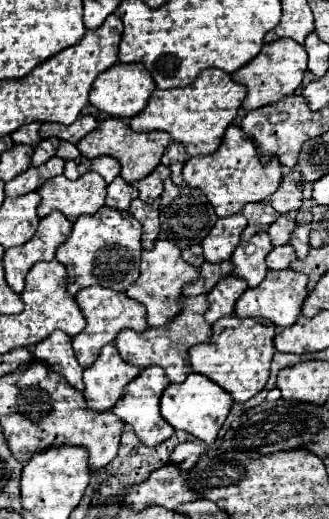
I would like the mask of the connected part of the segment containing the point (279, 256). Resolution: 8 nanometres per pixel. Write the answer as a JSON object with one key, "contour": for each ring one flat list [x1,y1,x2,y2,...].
{"contour":[[286,244,286,246,276,246,270,254,268,254,268,258,266,258,266,264,268,264,268,268,272,268,272,270,286,270,286,268,290,268,290,264,296,260,296,252,294,252,294,248,290,246,290,244]]}

